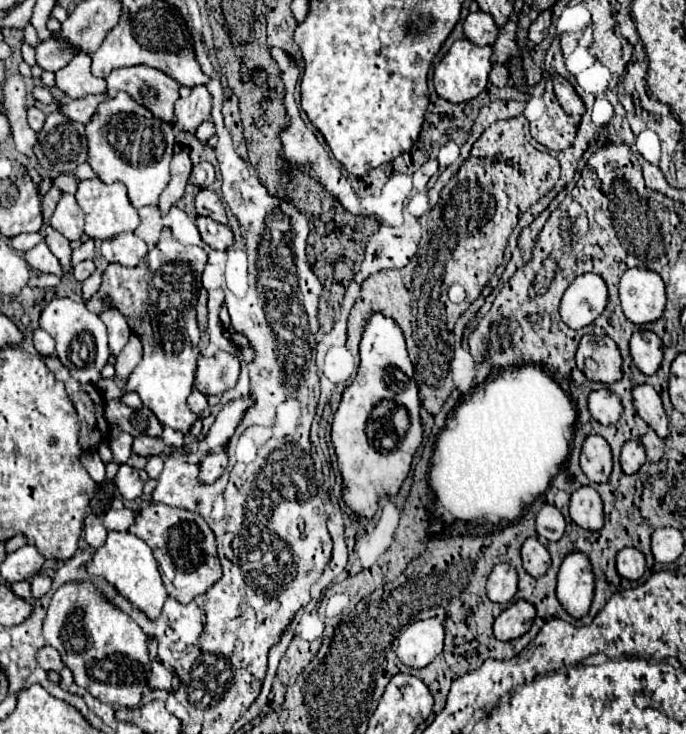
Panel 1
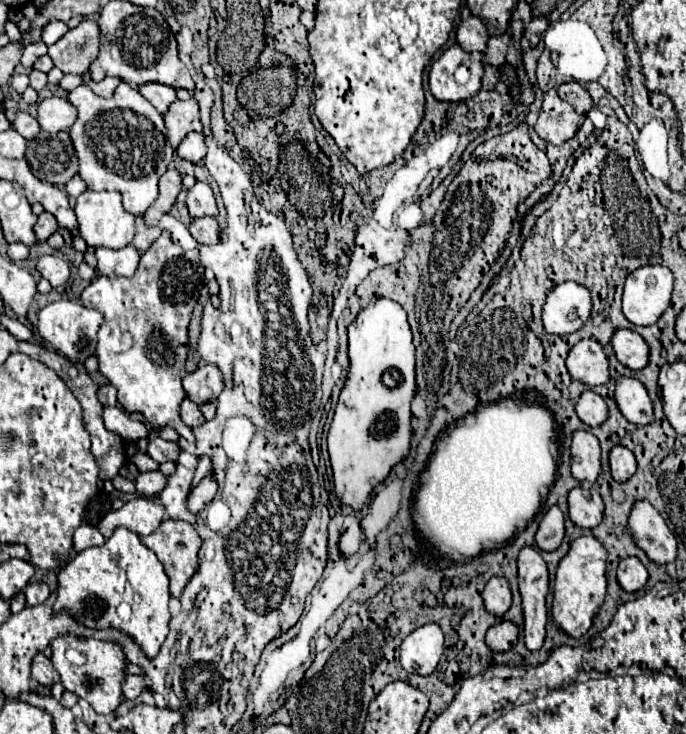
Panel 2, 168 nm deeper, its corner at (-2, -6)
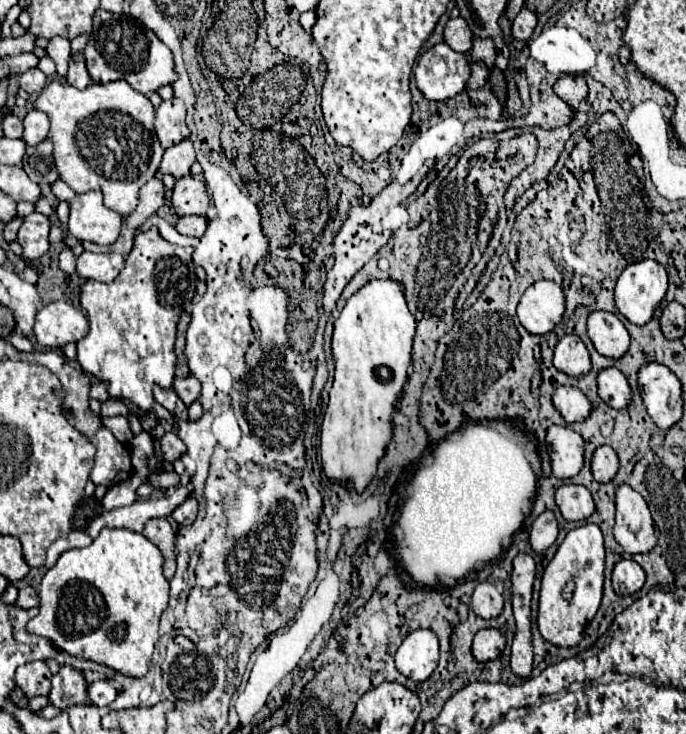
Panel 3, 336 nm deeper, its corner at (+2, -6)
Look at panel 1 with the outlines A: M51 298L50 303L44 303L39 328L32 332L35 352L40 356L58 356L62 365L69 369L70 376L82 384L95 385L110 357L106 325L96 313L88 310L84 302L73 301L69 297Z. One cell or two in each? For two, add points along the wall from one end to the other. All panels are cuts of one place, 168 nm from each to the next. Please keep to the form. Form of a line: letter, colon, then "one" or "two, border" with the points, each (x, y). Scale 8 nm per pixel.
A: two, border (39, 328), (43, 328), (53, 339), (55, 355)

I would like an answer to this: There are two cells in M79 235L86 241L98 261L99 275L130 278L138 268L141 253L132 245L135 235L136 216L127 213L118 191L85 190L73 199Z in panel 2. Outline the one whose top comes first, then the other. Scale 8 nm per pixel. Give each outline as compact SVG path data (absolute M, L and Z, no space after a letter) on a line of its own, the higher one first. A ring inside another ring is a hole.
M85 190L73 199L73 203L79 235L86 241L90 250L97 247L118 250L132 244L135 235L136 216L126 212L120 192Z
M130 244L122 249L97 247L94 250L99 275L130 278L138 268L141 253Z

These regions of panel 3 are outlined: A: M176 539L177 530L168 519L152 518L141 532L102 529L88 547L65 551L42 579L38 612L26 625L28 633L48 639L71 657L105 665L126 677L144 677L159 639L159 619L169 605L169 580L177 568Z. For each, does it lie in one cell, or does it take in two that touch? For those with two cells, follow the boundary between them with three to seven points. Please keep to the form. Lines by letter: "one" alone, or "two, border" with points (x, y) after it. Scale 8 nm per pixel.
A: two, border (141, 531), (159, 550), (163, 559), (162, 573), (169, 579)

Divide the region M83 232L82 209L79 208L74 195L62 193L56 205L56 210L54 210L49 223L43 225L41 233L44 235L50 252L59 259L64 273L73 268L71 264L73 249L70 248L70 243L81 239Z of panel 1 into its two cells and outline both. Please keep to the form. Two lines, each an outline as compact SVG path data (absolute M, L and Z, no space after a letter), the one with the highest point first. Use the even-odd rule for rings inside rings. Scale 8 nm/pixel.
M62 193L49 225L62 233L62 236L66 237L68 241L81 239L84 232L84 217L74 195Z
M45 223L45 225L43 225L41 233L44 235L46 245L48 245L50 252L59 259L63 272L66 273L72 269L71 256L73 249L70 248L71 241L68 241L66 237L63 237L62 233L56 231L56 229L51 227L49 223Z

